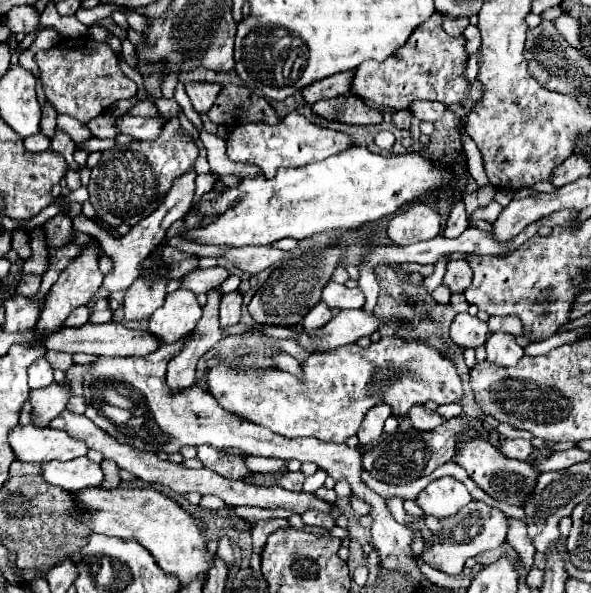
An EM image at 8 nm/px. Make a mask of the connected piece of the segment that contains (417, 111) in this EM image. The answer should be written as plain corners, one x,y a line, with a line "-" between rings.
414,101
414,105
410,105
410,111
414,117
418,117
420,121
436,121
444,115
446,107
442,103
430,103
430,101

